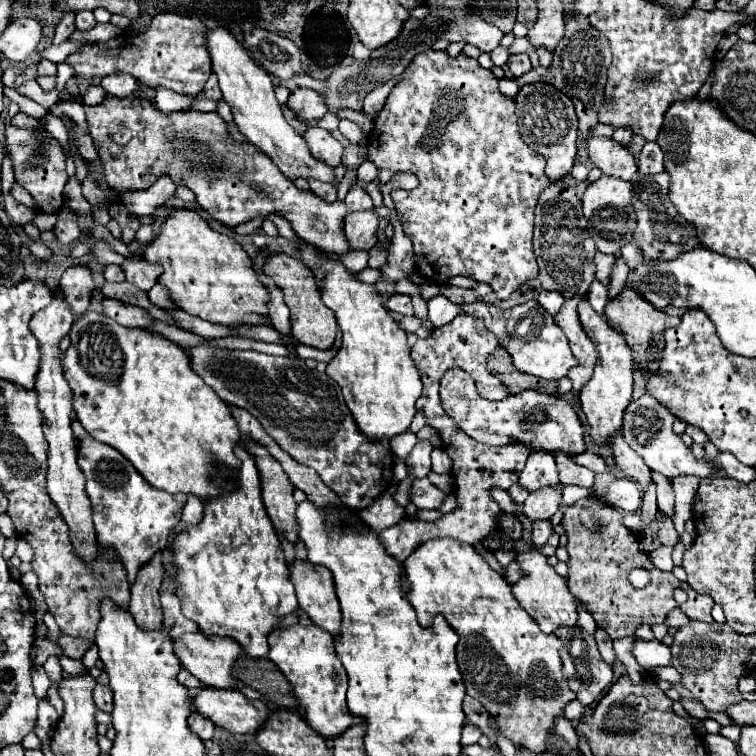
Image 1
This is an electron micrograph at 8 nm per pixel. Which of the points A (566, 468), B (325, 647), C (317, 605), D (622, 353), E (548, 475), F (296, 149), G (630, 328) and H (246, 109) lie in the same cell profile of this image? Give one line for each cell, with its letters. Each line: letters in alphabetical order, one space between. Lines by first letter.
A
B
C
D
E
F H
G

